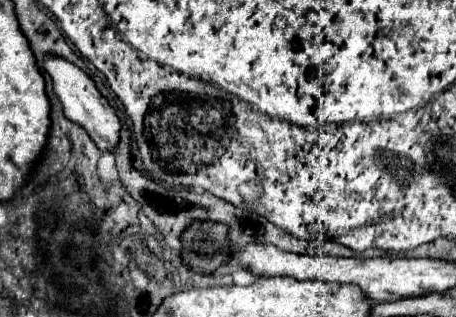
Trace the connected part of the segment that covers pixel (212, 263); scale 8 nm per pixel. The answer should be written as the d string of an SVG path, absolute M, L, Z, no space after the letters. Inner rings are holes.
M192 224L184 232L182 242L182 258L190 260L192 270L204 270L206 274L212 274L218 266L222 266L228 260L230 240L228 228L224 224Z

